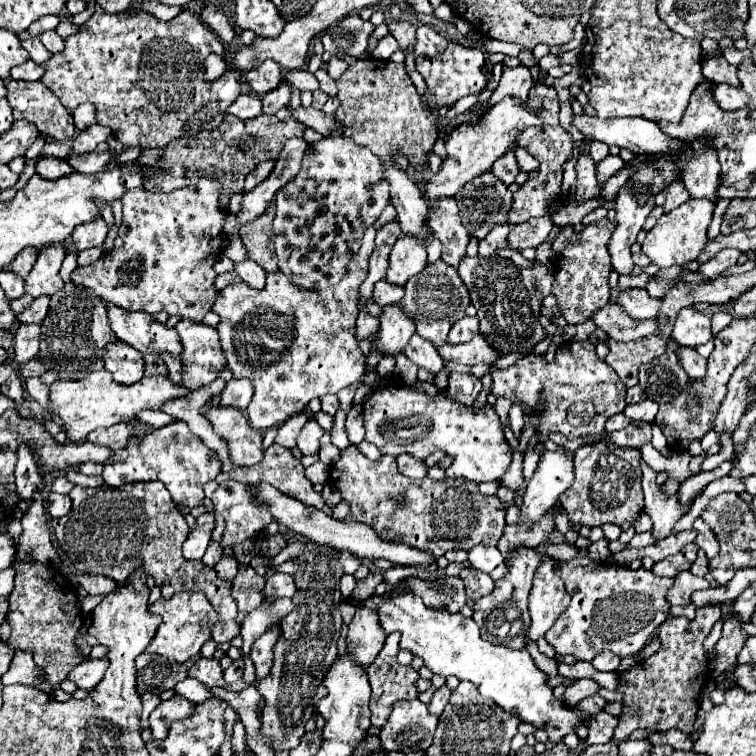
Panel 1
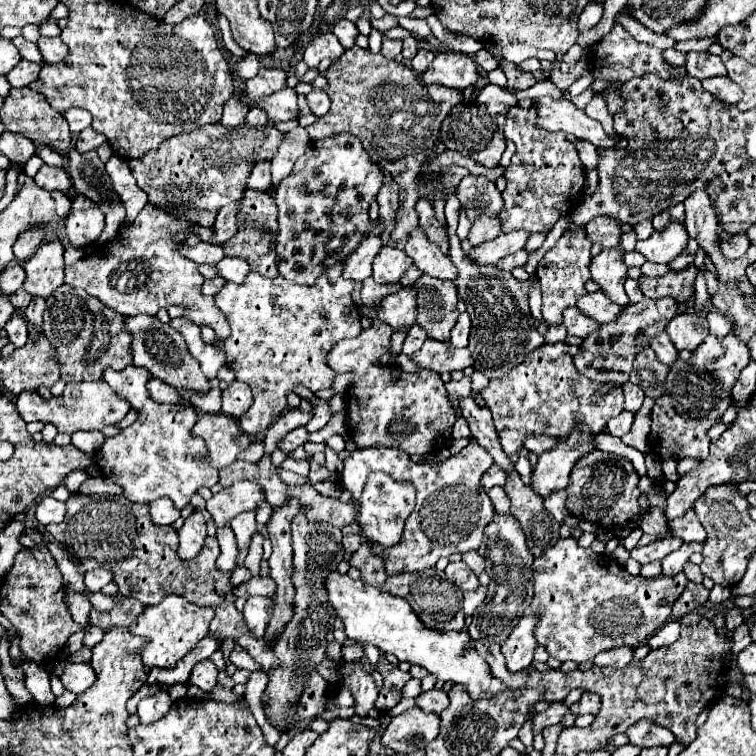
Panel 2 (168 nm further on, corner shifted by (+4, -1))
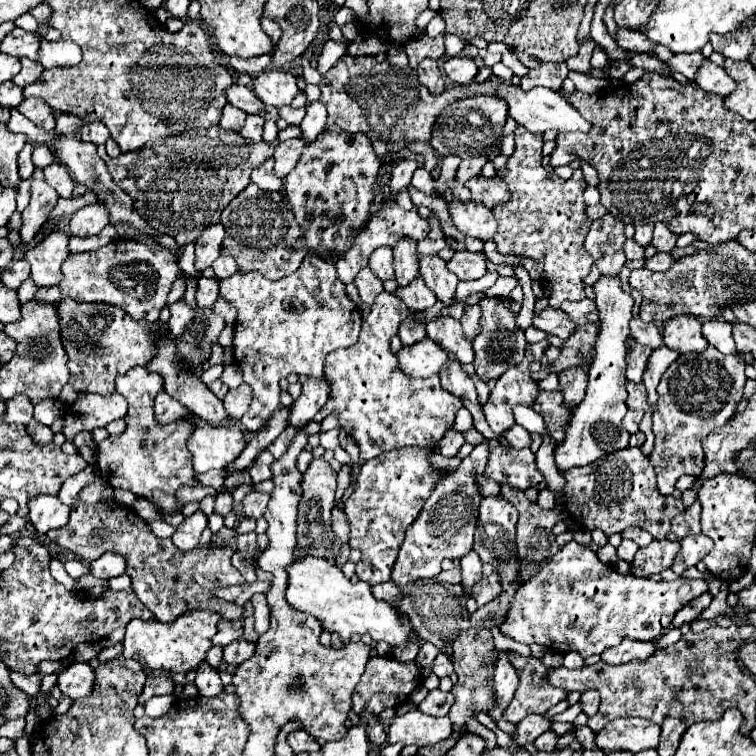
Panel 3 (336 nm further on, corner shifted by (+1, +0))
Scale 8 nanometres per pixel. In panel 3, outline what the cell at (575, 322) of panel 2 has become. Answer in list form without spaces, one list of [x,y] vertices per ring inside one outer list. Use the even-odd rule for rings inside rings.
[[[550,306],[546,310],[542,310],[540,314],[534,314],[532,326],[546,334],[558,336],[562,340],[568,340],[570,332],[574,332],[574,322],[562,310],[556,310]]]

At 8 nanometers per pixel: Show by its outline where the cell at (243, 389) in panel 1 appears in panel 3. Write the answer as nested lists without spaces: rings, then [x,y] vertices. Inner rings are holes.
[[[244,382],[238,388],[228,390],[228,394],[224,398],[224,408],[232,420],[240,420],[244,416],[246,408],[250,406],[250,396],[252,396],[250,386]]]

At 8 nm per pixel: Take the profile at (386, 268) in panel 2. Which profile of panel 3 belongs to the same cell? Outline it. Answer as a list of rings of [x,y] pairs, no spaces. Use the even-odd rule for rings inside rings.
[[[382,246],[378,248],[372,256],[368,266],[372,268],[372,272],[380,278],[380,280],[390,280],[394,276],[394,258],[392,258],[392,248],[390,246]]]

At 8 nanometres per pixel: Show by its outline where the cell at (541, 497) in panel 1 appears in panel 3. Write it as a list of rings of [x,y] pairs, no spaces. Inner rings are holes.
[[[602,276],[596,284],[596,306],[598,306],[598,316],[600,316],[600,332],[598,332],[598,340],[594,344],[594,360],[592,366],[588,370],[588,386],[586,386],[586,396],[584,400],[578,404],[578,408],[574,408],[572,420],[568,424],[566,430],[566,440],[556,446],[554,458],[556,458],[556,466],[560,472],[570,470],[574,466],[586,466],[592,464],[594,460],[598,460],[604,454],[616,452],[616,450],[624,450],[628,448],[628,438],[630,434],[626,432],[626,428],[622,426],[622,418],[628,412],[626,406],[626,340],[628,334],[626,332],[626,324],[630,322],[632,316],[632,296],[622,292],[620,286],[620,278],[612,278],[612,276]]]

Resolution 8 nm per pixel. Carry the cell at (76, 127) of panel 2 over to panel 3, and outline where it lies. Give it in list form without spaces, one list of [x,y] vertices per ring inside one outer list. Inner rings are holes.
[[[58,114],[56,116],[56,132],[62,134],[62,136],[72,136],[76,130],[82,128],[84,122],[80,122],[76,116],[70,116],[70,114]]]

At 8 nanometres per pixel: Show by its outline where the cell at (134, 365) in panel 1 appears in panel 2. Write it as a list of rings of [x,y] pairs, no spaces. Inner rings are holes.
[[[127,365],[121,371],[111,367],[105,369],[103,379],[119,397],[127,399],[131,407],[139,411],[139,419],[131,427],[123,429],[117,437],[105,439],[95,459],[101,473],[117,483],[129,501],[145,503],[159,497],[169,497],[177,509],[183,509],[199,487],[213,487],[219,481],[217,469],[207,463],[205,441],[191,433],[197,421],[197,411],[191,405],[165,407],[155,403],[145,387],[149,377],[151,373],[147,373],[147,369],[135,365]]]

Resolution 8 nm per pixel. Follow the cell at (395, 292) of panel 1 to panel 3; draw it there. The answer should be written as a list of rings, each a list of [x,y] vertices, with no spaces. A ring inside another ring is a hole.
[[[368,266],[358,272],[358,276],[354,278],[354,284],[356,284],[356,288],[358,288],[360,300],[366,302],[366,304],[370,304],[370,306],[374,304],[374,298],[384,290],[384,288],[382,288],[382,282],[370,272]]]

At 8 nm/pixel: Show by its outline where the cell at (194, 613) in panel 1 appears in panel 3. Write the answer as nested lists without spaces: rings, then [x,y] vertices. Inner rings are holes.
[[[194,610],[186,612],[186,616],[178,618],[172,624],[162,624],[158,620],[144,622],[144,620],[132,620],[126,626],[126,638],[124,638],[124,652],[122,656],[132,658],[134,652],[144,656],[146,666],[152,670],[166,670],[166,672],[190,672],[196,670],[198,664],[204,662],[206,652],[212,648],[212,638],[216,636],[216,622],[220,614],[210,610]]]

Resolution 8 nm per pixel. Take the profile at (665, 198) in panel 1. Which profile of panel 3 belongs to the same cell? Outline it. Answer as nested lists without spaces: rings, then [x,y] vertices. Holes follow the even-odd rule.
[[[656,224],[650,246],[654,246],[656,252],[670,252],[676,246],[676,240],[678,236],[674,236],[670,228],[664,228],[664,224]]]

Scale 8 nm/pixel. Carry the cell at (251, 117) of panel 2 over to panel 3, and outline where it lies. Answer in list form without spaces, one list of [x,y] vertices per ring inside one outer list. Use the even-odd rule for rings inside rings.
[[[246,116],[246,124],[242,126],[242,130],[238,132],[242,138],[260,142],[262,140],[262,126],[264,126],[264,118],[262,116]]]

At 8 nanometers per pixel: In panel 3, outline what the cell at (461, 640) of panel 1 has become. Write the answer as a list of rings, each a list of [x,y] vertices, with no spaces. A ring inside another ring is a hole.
[[[304,556],[304,560],[292,562],[288,568],[288,586],[286,586],[286,602],[300,612],[312,614],[324,630],[336,632],[344,642],[350,636],[368,634],[374,642],[386,642],[390,646],[406,646],[408,636],[414,634],[412,624],[400,624],[398,612],[388,604],[380,602],[372,596],[372,586],[368,582],[352,584],[336,564],[326,562],[320,556]]]

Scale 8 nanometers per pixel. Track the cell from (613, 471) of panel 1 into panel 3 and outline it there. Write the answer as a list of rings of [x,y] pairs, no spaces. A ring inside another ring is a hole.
[[[640,448],[612,452],[590,466],[570,468],[562,472],[562,476],[566,480],[566,508],[574,522],[584,530],[600,528],[606,536],[612,536],[628,526],[636,526],[650,532],[654,540],[666,540],[670,534],[670,520],[684,510],[682,500],[676,500],[674,496],[658,496],[654,468]]]

